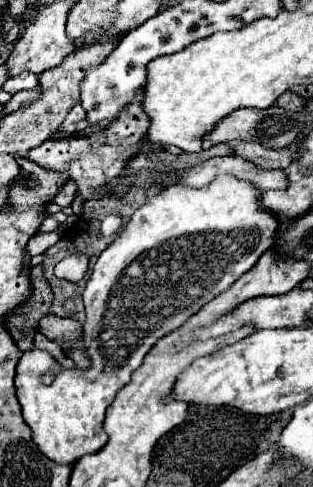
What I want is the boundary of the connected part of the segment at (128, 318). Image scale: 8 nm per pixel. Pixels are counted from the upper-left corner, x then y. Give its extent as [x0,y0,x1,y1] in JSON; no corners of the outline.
[16,175,278,463]

